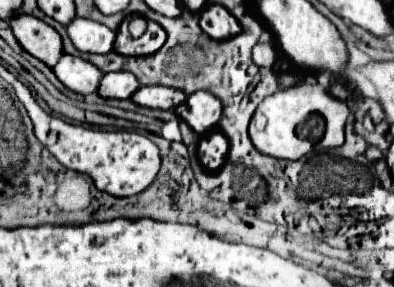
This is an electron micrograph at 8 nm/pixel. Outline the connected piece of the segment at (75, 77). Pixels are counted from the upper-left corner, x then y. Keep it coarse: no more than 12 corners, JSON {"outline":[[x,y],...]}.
{"outline":[[63,55],[53,67],[71,91],[89,95],[103,73],[89,61]]}

